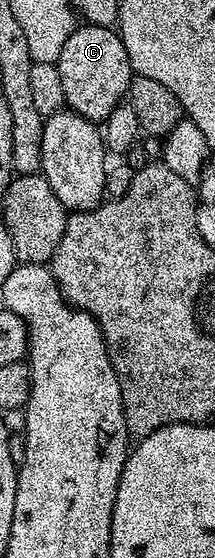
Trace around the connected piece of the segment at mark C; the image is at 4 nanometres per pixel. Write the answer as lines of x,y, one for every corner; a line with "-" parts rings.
86,22
74,27
56,65
63,77
63,94
68,111
78,112
83,118
94,122
105,122
128,97
135,75
127,58
127,46
123,46
120,35
112,27
104,28

